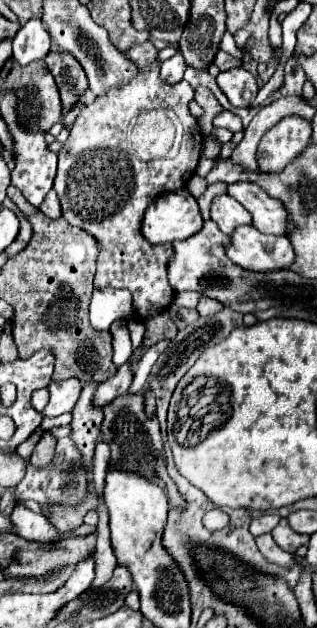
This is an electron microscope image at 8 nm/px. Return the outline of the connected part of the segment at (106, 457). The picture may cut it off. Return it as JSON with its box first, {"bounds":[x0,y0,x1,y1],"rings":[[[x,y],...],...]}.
{"bounds":[94,441,110,499],"rings":[[[104,441],[96,443],[96,453],[94,453],[94,487],[98,491],[98,499],[102,499],[102,487],[104,487],[104,477],[110,461],[110,451]]]}

